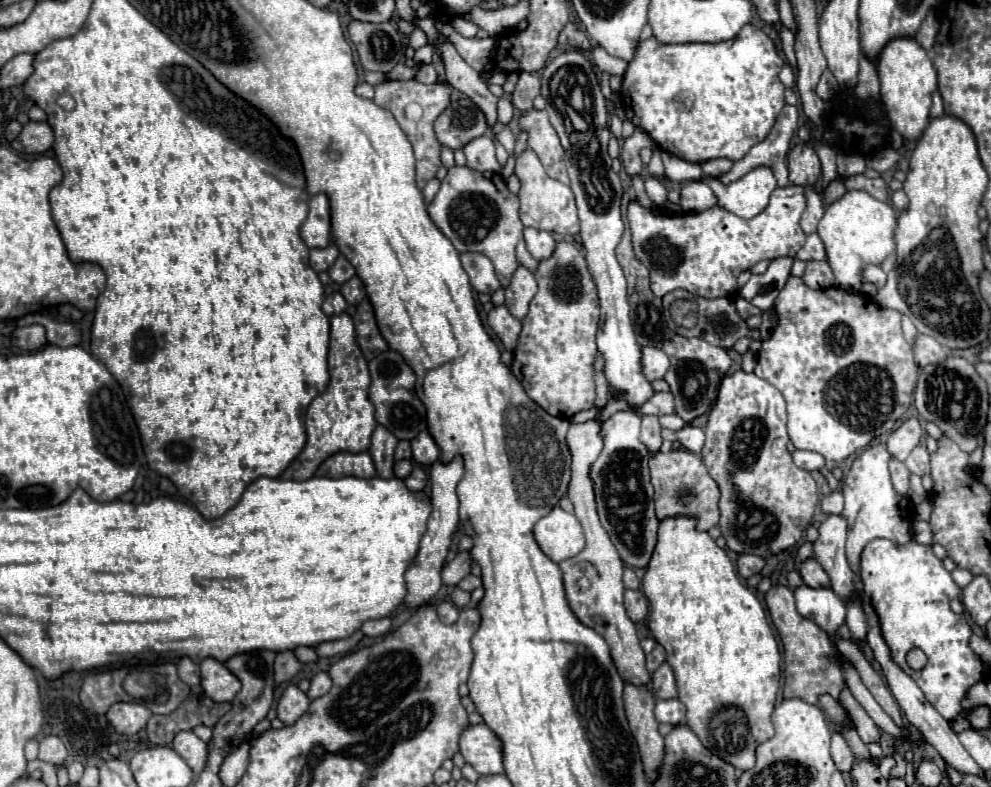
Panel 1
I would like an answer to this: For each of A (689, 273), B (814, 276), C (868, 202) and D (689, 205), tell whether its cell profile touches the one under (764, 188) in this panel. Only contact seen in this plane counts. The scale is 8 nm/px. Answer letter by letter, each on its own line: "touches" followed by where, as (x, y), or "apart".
A: touches (750, 217)
B: apart
C: apart
D: touches (711, 190)

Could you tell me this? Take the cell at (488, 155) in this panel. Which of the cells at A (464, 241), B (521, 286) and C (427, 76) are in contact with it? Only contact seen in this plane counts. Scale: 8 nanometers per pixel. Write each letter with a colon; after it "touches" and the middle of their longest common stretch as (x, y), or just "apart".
A: touches (479, 170)
B: apart
C: apart

